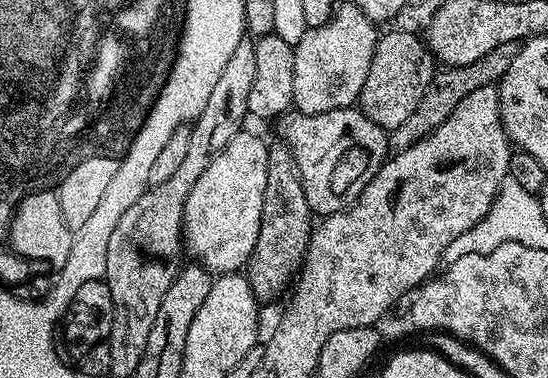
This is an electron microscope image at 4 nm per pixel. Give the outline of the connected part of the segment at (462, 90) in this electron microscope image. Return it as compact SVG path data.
M506 42L502 46L490 50L490 54L482 54L482 58L478 58L478 62L470 62L465 68L445 67L443 70L437 71L434 86L428 88L422 102L418 102L418 110L414 110L414 114L410 114L410 118L406 118L406 122L402 122L402 126L391 129L391 147L396 152L401 152L414 146L422 138L430 135L438 126L442 126L442 122L446 122L446 118L450 118L450 114L454 114L454 106L458 106L458 102L462 102L462 98L466 98L466 94L474 94L474 90L482 90L482 86L499 85L506 70L510 70L510 62L514 62L519 49L519 43Z

